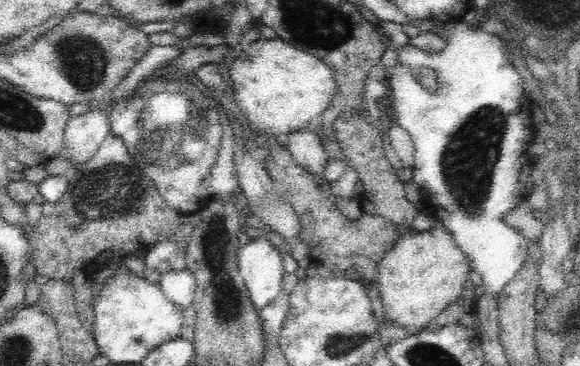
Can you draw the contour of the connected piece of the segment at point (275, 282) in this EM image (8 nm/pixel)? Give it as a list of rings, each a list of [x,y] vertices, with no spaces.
[[[252,235],[252,242],[240,248],[240,256],[238,256],[240,274],[243,276],[250,300],[262,312],[264,312],[264,306],[272,302],[282,288],[282,275],[285,272],[282,263],[281,252],[269,240],[256,239]]]

